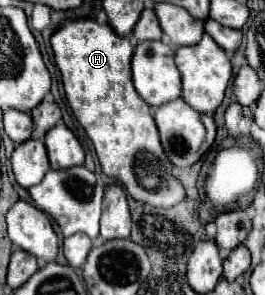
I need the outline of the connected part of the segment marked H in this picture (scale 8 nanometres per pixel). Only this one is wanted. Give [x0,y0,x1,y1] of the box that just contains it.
[51,19,187,207]

